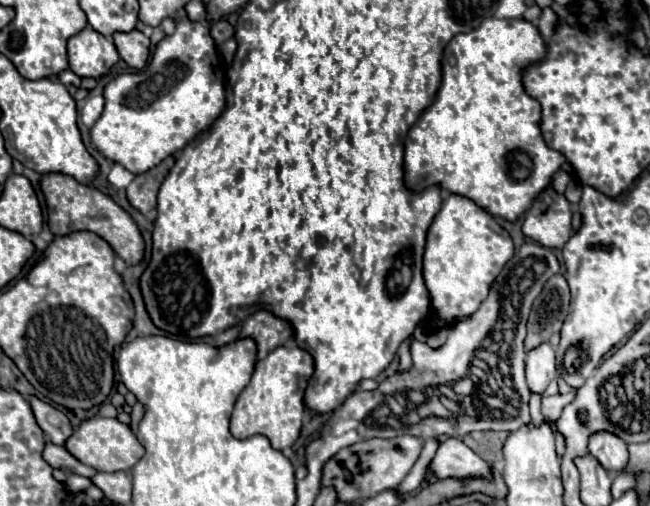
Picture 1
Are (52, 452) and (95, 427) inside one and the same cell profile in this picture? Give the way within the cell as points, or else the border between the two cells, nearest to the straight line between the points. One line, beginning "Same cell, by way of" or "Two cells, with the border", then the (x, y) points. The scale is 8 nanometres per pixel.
Two cells, with the border (64, 445), (74, 458), (77, 458), (82, 464), (86, 464), (86, 466), (91, 466), (97, 472)

